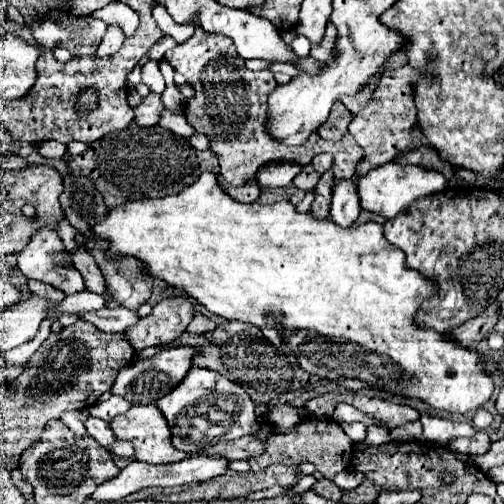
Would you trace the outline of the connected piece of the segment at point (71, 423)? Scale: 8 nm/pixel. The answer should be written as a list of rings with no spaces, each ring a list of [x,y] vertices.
[[[88,409],[66,411],[62,414],[62,422],[76,434],[76,436],[86,436],[84,422],[90,416]]]

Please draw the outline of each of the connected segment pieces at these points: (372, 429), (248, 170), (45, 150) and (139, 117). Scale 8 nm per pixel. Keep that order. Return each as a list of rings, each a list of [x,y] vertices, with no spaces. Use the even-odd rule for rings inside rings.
[[[368,426],[366,430],[366,438],[362,440],[364,448],[372,448],[372,446],[382,446],[382,444],[390,444],[392,436],[388,428],[378,428],[378,426]]]
[[[196,28],[194,36],[166,52],[168,62],[176,72],[186,78],[196,92],[184,106],[184,116],[188,124],[198,132],[210,138],[210,150],[218,154],[220,174],[230,186],[242,186],[256,178],[260,166],[272,160],[288,160],[298,164],[310,164],[310,160],[326,150],[326,144],[320,142],[318,134],[310,136],[304,146],[290,148],[286,144],[276,142],[266,132],[266,100],[268,94],[276,88],[274,74],[270,70],[250,72],[244,66],[244,58],[234,52],[234,44],[230,38],[220,34],[208,34],[202,28]]]
[[[50,140],[50,142],[42,142],[40,148],[38,148],[38,152],[44,158],[62,158],[64,152],[66,152],[66,146],[60,144],[60,142],[52,142]]]
[[[150,92],[140,102],[140,106],[134,108],[134,122],[138,126],[154,126],[154,124],[158,124],[162,110],[164,110],[164,106],[162,106],[162,100],[160,100],[160,94]]]

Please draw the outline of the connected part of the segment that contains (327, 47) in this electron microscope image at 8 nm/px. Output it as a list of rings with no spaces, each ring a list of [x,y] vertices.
[[[332,24],[326,26],[326,34],[324,34],[324,40],[322,40],[322,46],[318,48],[312,48],[312,56],[320,62],[328,62],[332,60],[332,54],[334,54],[334,48],[336,48],[336,28]]]

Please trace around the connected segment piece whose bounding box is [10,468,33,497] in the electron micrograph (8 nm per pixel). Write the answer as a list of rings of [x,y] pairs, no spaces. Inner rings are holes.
[[[14,468],[10,473],[14,485],[20,490],[23,496],[29,497],[33,495],[32,486],[23,478],[19,468]]]

